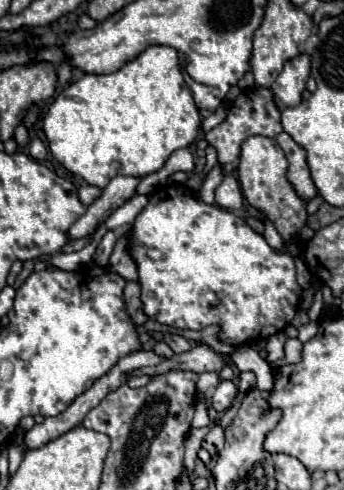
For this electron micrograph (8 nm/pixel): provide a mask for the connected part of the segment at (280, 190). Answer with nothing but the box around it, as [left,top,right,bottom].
[237,136,307,242]

